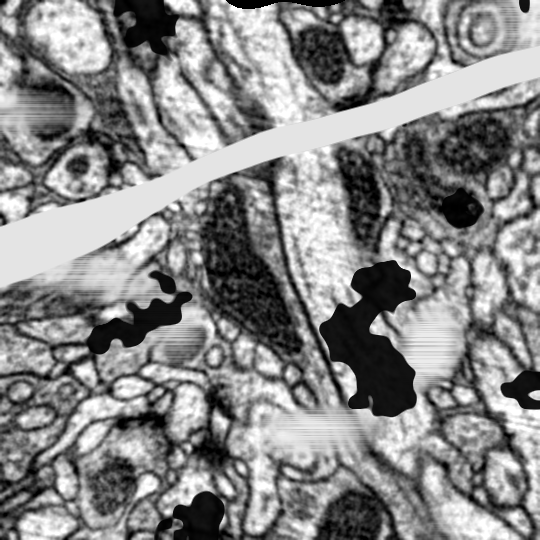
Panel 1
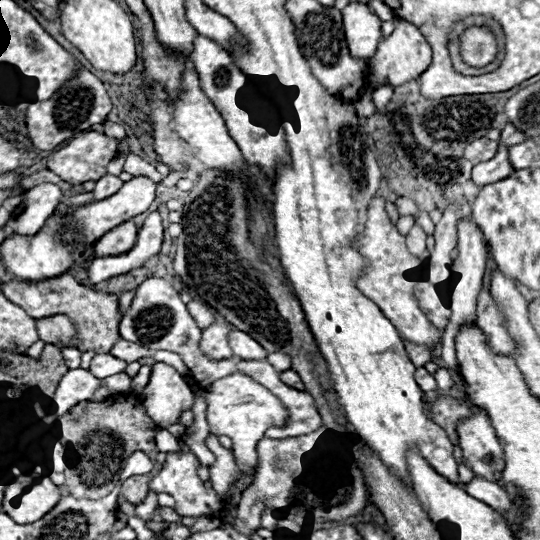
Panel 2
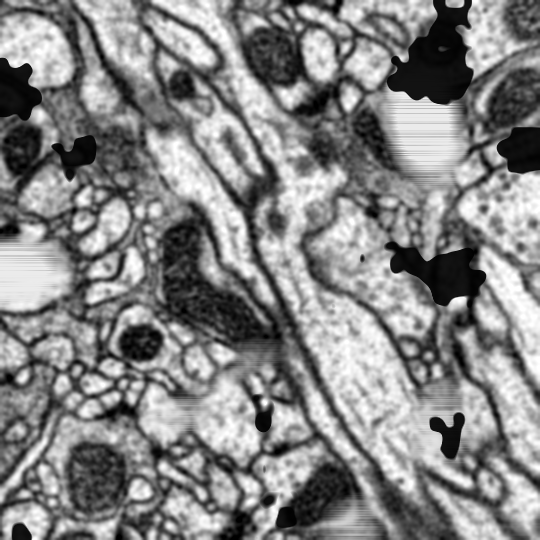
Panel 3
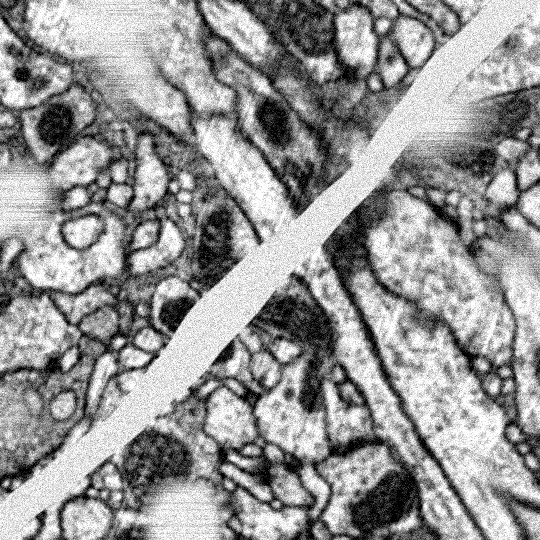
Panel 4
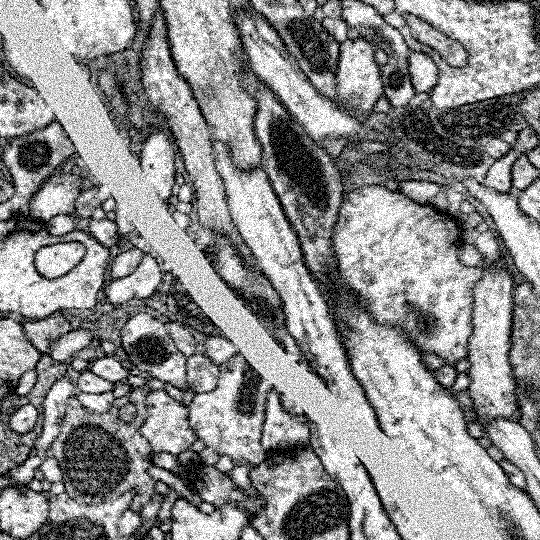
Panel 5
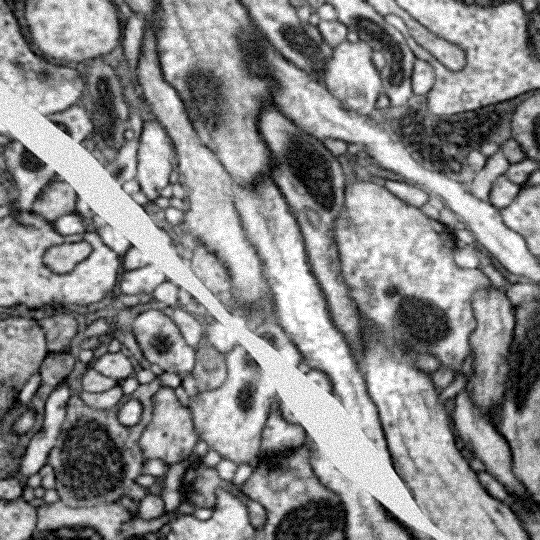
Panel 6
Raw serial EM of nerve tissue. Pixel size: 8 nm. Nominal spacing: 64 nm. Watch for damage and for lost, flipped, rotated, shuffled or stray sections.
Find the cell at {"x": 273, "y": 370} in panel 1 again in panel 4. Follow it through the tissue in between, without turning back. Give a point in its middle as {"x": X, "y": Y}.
{"x": 285, "y": 351}

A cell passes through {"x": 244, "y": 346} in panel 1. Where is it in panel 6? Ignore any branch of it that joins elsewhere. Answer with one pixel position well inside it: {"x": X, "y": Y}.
{"x": 210, "y": 371}

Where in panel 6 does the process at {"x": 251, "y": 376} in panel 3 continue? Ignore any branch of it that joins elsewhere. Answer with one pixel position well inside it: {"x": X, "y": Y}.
{"x": 278, "y": 437}

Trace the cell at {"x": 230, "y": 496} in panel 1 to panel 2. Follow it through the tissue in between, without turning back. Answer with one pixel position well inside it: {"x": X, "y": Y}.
{"x": 195, "y": 435}

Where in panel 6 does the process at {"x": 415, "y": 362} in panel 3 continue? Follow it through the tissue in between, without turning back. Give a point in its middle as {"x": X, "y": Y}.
{"x": 442, "y": 379}

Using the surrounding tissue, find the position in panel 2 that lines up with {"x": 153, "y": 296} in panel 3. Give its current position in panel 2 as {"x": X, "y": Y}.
{"x": 170, "y": 272}

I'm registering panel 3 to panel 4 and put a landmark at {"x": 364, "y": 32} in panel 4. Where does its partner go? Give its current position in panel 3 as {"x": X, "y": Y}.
{"x": 324, "y": 59}

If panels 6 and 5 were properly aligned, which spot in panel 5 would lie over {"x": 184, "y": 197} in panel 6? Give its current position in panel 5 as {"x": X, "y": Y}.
{"x": 186, "y": 198}

